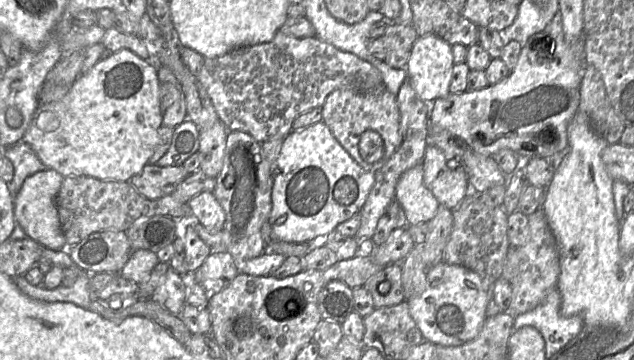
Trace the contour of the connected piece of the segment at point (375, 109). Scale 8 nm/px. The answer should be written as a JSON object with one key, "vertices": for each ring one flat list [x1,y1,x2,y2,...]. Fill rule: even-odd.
{"vertices":[[349,89,332,91,322,106,322,121,350,156,365,170,375,173,393,155,400,143,400,121,397,97,385,89,382,92,355,92]]}

